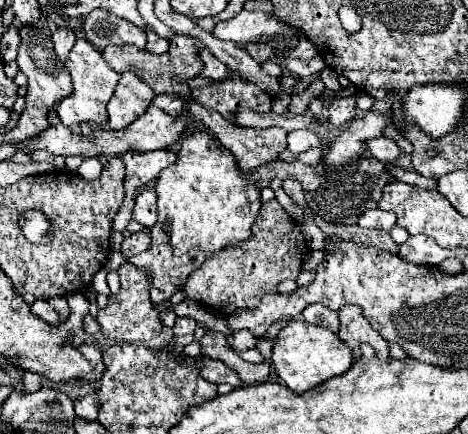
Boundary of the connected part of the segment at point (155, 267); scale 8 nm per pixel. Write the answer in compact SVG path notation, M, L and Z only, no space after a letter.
M195 130L183 138L181 150L177 152L177 162L161 170L155 182L155 192L159 220L151 228L149 250L145 250L139 256L127 258L127 262L131 266L137 266L137 270L143 270L151 278L153 302L161 304L163 300L171 298L177 290L183 290L187 278L209 258L209 254L249 238L251 224L255 222L257 212L261 208L261 190L255 182L245 180L241 176L241 172L237 170L235 156L227 148L223 148L217 142L217 138L213 138L207 130Z

